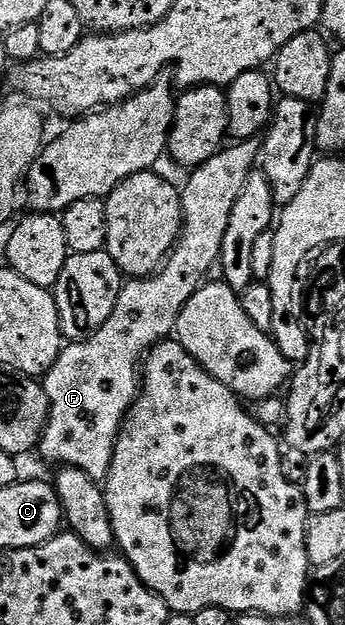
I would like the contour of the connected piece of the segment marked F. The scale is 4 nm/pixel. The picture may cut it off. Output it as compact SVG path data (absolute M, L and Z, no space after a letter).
M249 138L234 146L236 148L231 145L222 148L188 176L181 191L183 228L180 239L160 271L152 277L128 280L122 286L115 310L103 327L85 341L68 342L62 348L59 359L55 359L55 363L45 374L43 384L49 400L49 422L46 423L45 434L41 437L39 453L47 460L54 461L54 466L87 471L87 475L91 475L91 479L99 483L108 477L117 436L121 434L121 426L129 410L133 408L137 394L143 388L143 362L149 350L174 334L178 315L183 307L190 301L191 295L204 284L208 278L207 273L218 264L231 210L260 158L261 143L258 138Z

